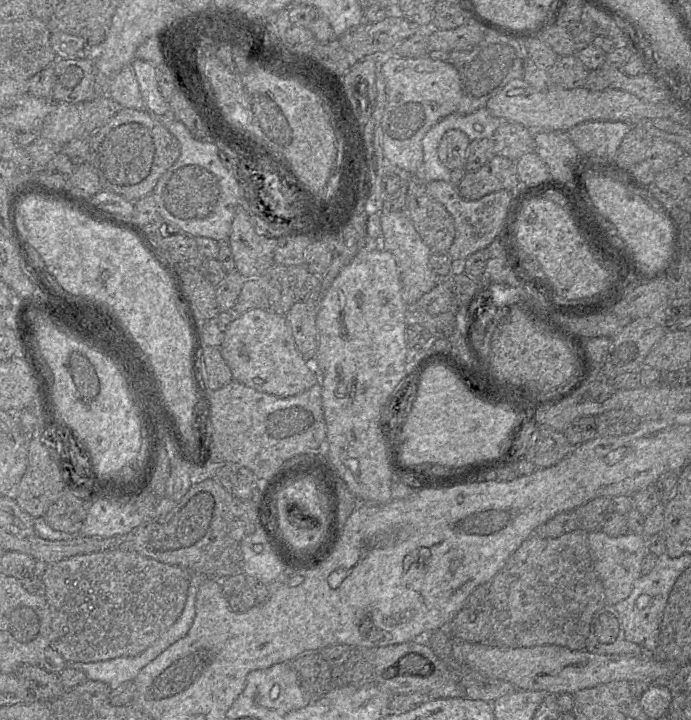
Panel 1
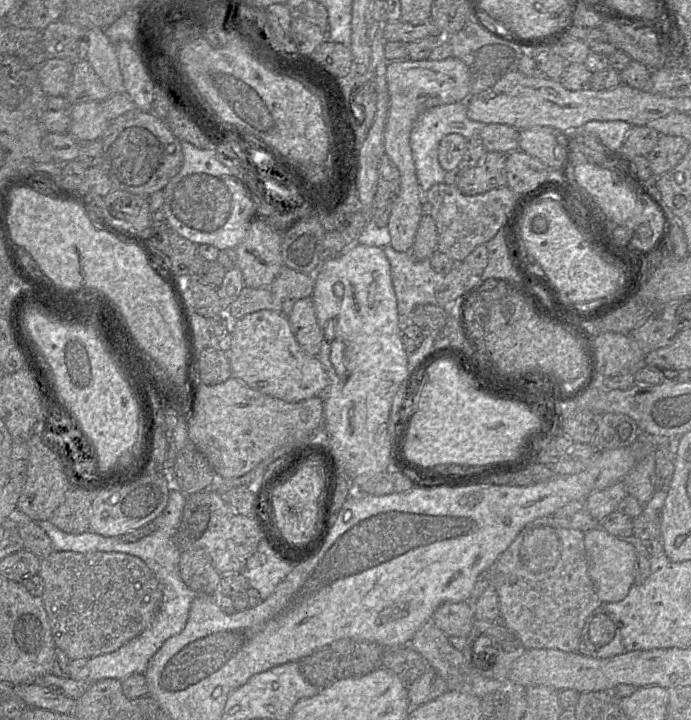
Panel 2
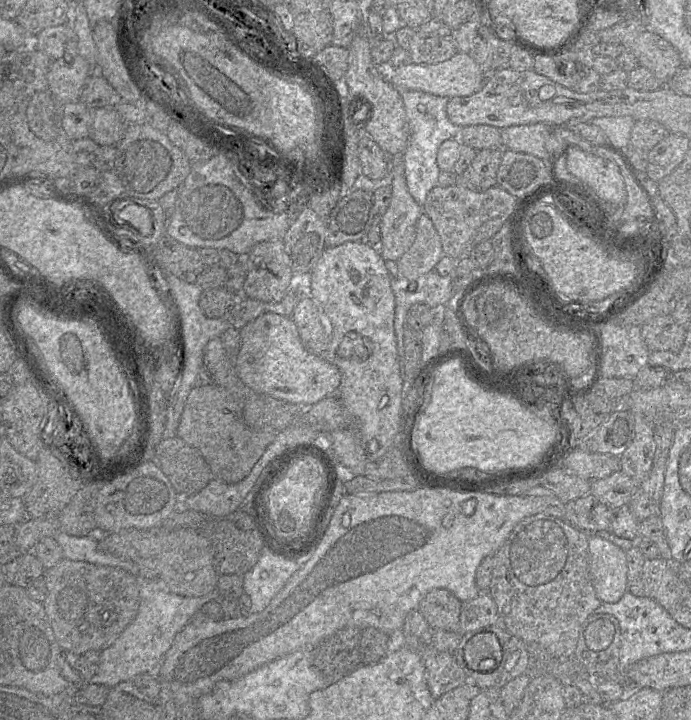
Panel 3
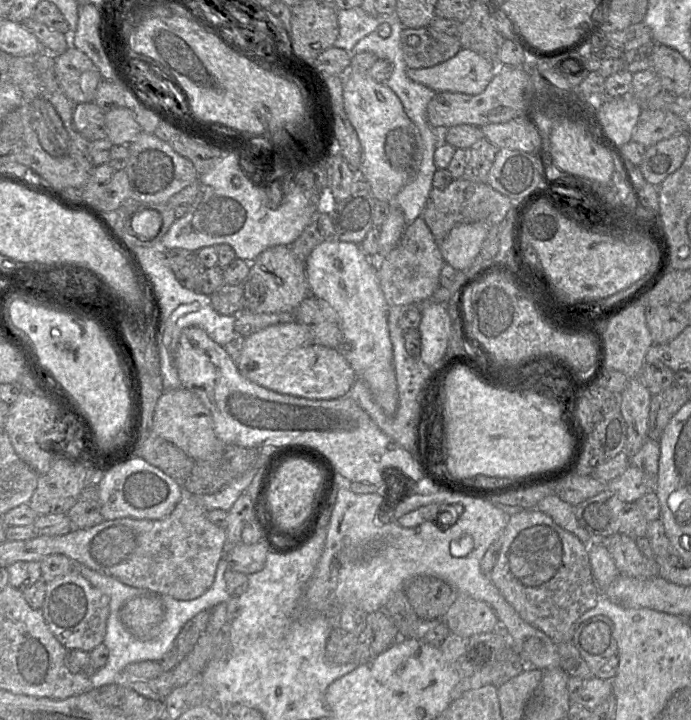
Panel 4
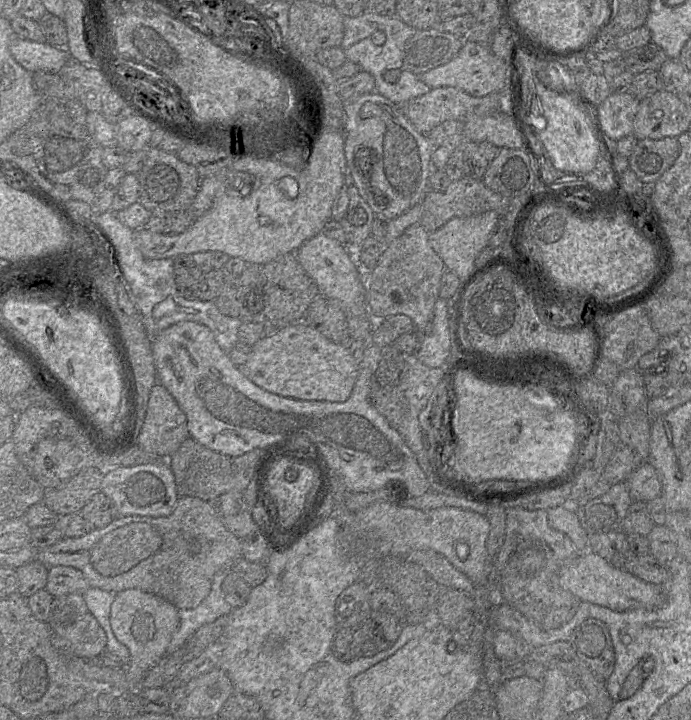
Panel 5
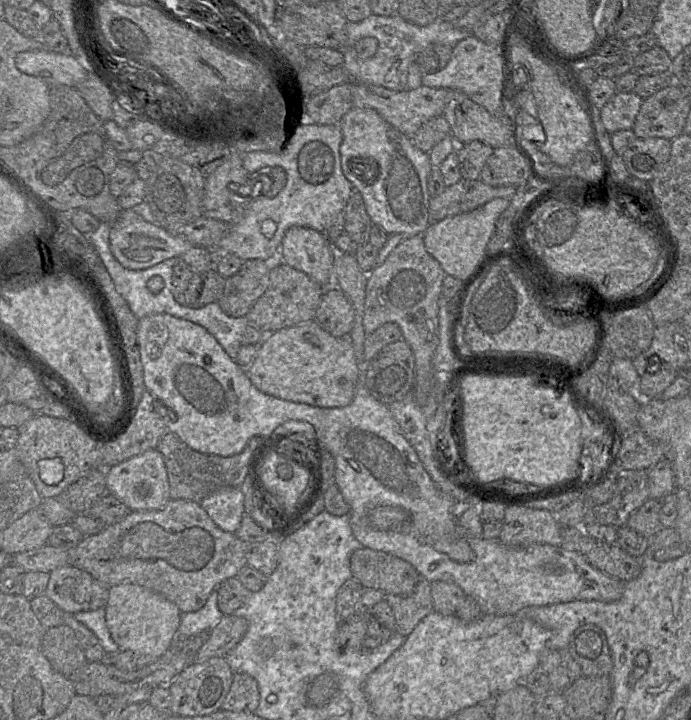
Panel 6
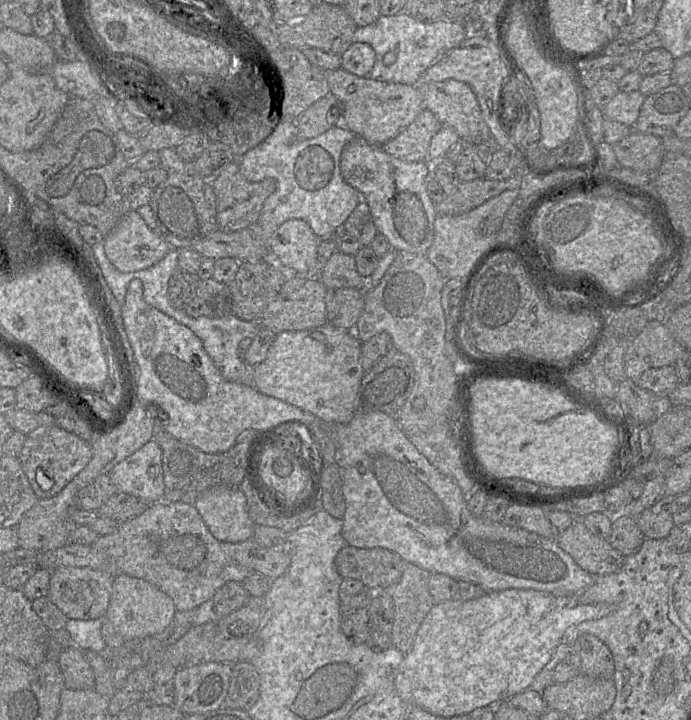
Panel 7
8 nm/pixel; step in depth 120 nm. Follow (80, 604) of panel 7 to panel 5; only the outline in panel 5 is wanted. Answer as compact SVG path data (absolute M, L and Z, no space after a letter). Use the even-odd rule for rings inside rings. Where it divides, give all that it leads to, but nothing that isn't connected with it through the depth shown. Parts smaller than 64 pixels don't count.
M61 565L49 568L45 589L53 597L83 594L89 587L84 575L76 568Z

